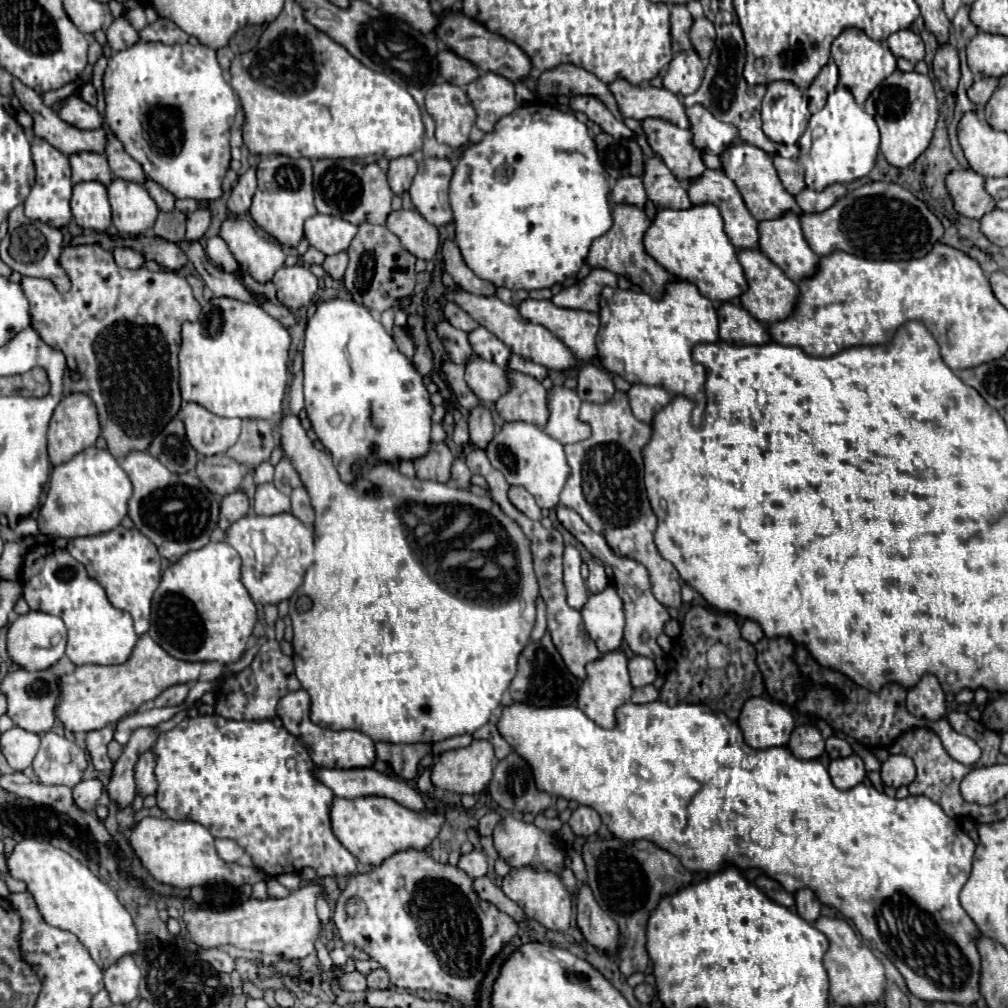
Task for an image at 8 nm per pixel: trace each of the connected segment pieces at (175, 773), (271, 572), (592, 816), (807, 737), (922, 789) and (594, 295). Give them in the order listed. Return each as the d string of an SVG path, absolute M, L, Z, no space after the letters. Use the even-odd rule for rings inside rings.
M198 715L198 717L186 717L182 719L174 729L160 733L156 745L154 745L154 753L158 757L156 761L156 779L158 779L158 791L156 791L156 799L158 799L158 807L176 821L198 821L200 825L204 825L214 837L222 837L222 839L232 839L236 841L254 861L254 867L262 869L266 875L282 875L282 873L300 873L304 867L312 867L318 877L344 877L344 875L352 875L356 869L356 859L354 855L334 837L332 827L330 827L330 807L332 807L332 799L334 793L332 789L328 789L322 781L318 781L314 777L316 765L312 763L306 747L294 737L290 735L284 727L276 727L272 721L230 721L224 719L220 715Z
M280 513L272 517L246 515L226 531L226 543L232 545L242 557L242 583L248 589L254 603L272 603L278 605L284 599L290 599L292 593L304 581L304 563L302 563L302 545L314 543L314 533L292 513Z
M580 805L580 807L572 813L568 825L572 827L572 831L574 831L578 837L584 837L584 839L586 839L586 837L590 837L590 835L594 835L594 833L598 831L598 827L600 827L600 815L598 815L592 807Z
M800 725L790 735L790 751L800 759L818 759L824 753L824 737L812 725Z
M910 729L906 733L902 733L892 745L890 745L890 753L904 753L908 757L914 759L916 765L916 779L912 781L912 785L908 787L912 795L926 795L928 799L936 801L944 813L948 813L950 817L958 819L958 817L972 817L976 823L990 823L990 807L982 807L976 803L968 803L962 799L960 795L960 781L964 775L968 775L974 767L972 765L962 765L956 759L952 759L936 733L932 733L930 729Z
M592 269L586 279L580 283L562 289L558 295L552 297L552 303L558 307L568 309L582 309L582 311L600 311L600 293L604 287L618 287L618 277L606 269Z

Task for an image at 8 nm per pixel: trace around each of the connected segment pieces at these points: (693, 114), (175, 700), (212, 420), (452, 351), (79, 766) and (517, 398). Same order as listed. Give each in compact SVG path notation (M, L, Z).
M694 105L686 113L692 123L690 129L694 133L694 145L702 153L722 155L738 139L738 129L734 125L718 121L702 105Z
M174 685L174 687L168 687L166 691L162 691L154 699L154 703L156 703L156 707L176 707L186 701L186 695L188 695L188 685Z
M184 403L180 409L180 417L186 425L186 437L190 441L190 445L200 453L200 455L218 455L218 453L226 453L234 443L236 437L240 435L240 419L224 419L218 417L214 413L210 413L208 409L204 409L198 403Z
M444 321L444 323L438 325L438 335L444 341L444 347L446 347L450 359L456 365L466 365L472 359L474 351L470 347L466 331L460 331L460 329L456 329L456 327L452 327L450 323Z
M52 731L42 735L38 755L32 763L32 769L40 783L66 785L72 789L76 783L82 781L82 773L86 767L86 751L78 747L74 741Z
M506 369L512 375L514 389L496 401L496 411L504 421L526 421L534 423L540 429L548 423L548 393L540 381L530 375Z

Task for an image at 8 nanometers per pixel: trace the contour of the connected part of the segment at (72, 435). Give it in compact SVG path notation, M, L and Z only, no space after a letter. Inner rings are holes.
M72 393L68 397L64 397L50 421L50 429L48 429L48 457L52 465L62 465L66 461L70 461L76 453L92 447L96 443L100 435L100 425L98 425L98 413L96 413L96 405L94 401L84 395L84 393Z

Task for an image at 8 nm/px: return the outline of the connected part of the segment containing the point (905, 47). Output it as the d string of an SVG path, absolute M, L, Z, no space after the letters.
M910 29L892 33L888 39L888 49L894 53L894 57L904 57L912 63L918 63L924 59L924 41L920 39L920 35L916 35Z

